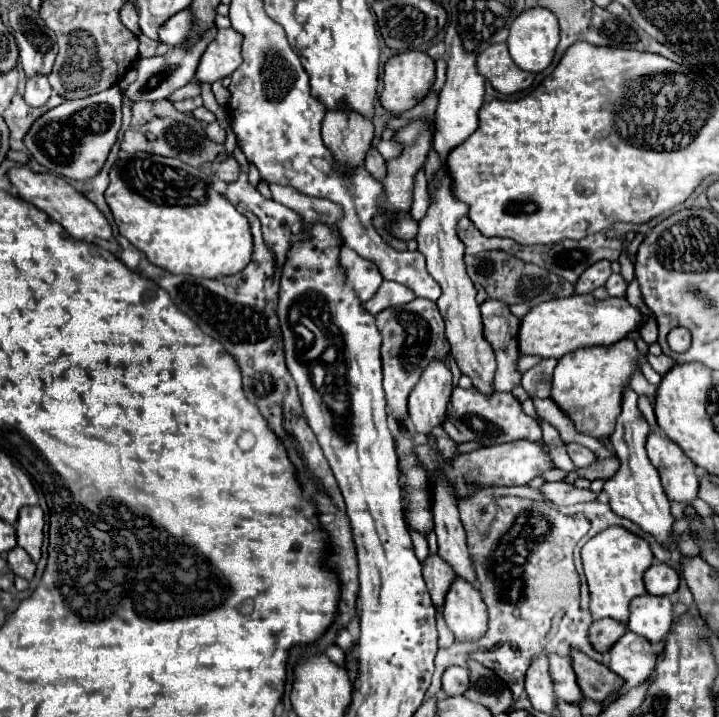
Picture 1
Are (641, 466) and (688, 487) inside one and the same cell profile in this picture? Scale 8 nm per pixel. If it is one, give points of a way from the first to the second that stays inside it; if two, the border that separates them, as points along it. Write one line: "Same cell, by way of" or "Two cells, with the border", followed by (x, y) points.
Two cells, with the border (652, 430), (645, 445), (647, 455), (650, 462), (659, 472), (664, 492), (666, 492), (666, 496), (671, 501)

